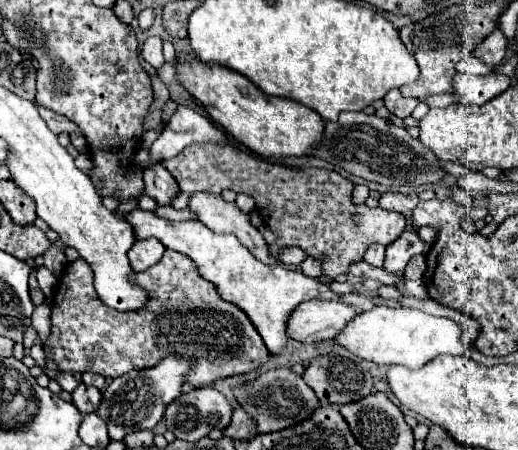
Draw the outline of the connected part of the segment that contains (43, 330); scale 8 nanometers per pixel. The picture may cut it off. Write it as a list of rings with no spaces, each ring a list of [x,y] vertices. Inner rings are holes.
[[[40,304],[40,306],[34,310],[32,326],[38,330],[40,340],[42,340],[42,344],[44,344],[44,350],[48,350],[48,348],[46,348],[46,340],[48,340],[48,334],[50,334],[50,306]]]

